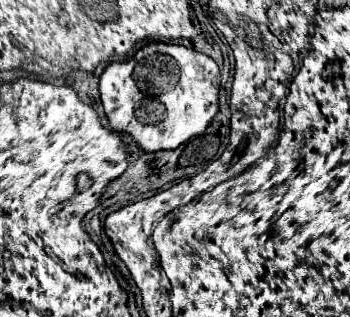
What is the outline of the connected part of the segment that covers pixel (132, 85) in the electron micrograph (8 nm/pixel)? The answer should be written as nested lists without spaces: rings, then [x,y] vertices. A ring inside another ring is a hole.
[[[151,42],[141,46],[133,58],[125,62],[111,62],[99,76],[99,96],[109,118],[109,124],[117,132],[133,136],[143,152],[175,150],[193,136],[199,136],[213,116],[219,112],[219,68],[213,58],[185,46]]]

